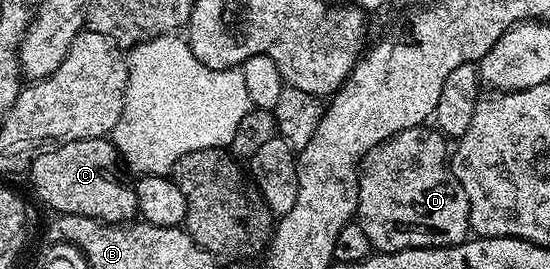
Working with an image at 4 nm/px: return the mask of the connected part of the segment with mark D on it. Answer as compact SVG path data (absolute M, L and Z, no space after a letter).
M427 125L414 127L374 147L359 167L359 204L355 213L361 229L365 229L365 237L369 237L372 248L379 253L466 243L471 231L469 197L465 197L465 189L461 189L451 172L449 143L443 132Z

